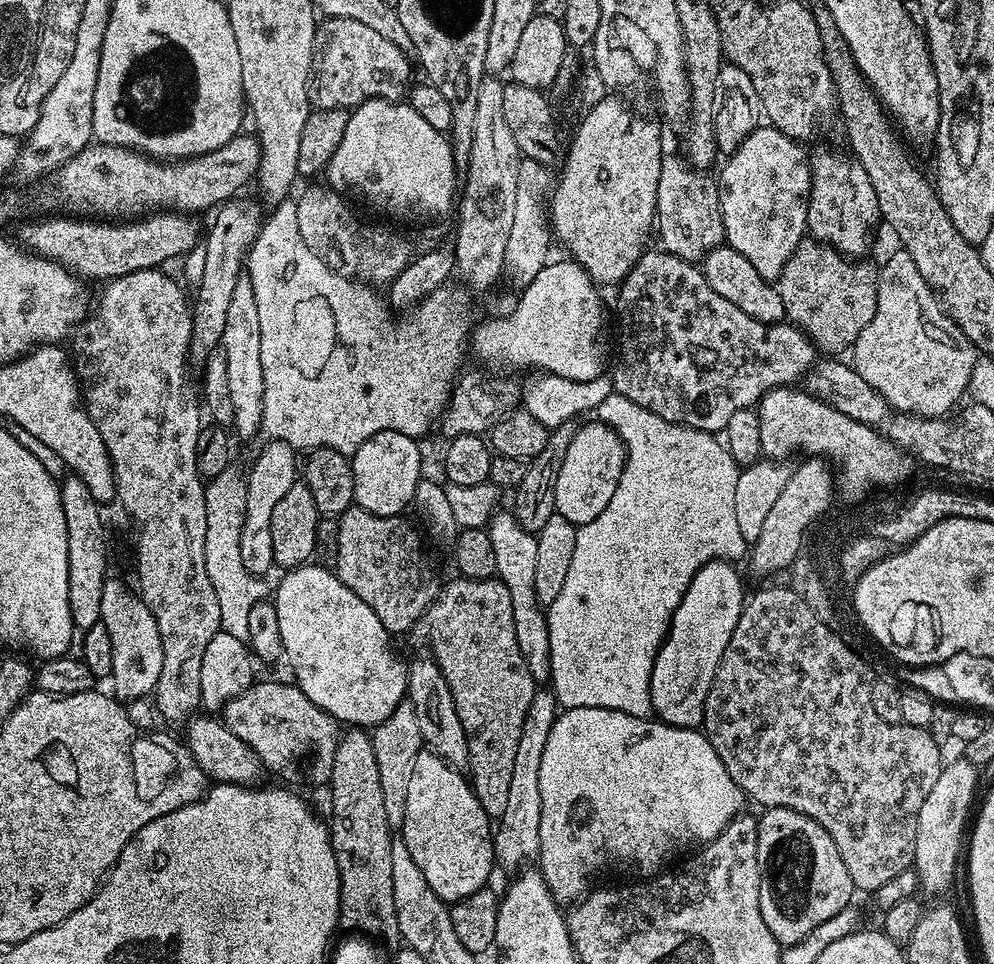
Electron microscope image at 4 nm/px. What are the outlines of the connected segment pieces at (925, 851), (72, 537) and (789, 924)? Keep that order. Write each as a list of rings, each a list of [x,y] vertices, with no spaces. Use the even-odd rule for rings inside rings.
[[[959,758],[953,764],[945,763],[938,774],[938,782],[934,782],[930,794],[926,794],[926,802],[922,802],[922,810],[918,810],[914,873],[916,872],[917,878],[920,879],[921,890],[929,892],[932,896],[946,891],[951,886],[952,879],[956,876],[956,863],[959,860],[961,863],[970,813],[977,799],[976,772],[978,772],[977,765],[965,758]],[[968,811],[970,811],[969,816]]]
[[[69,475],[68,481],[60,484],[62,508],[66,514],[66,536],[68,538],[68,557],[70,558],[70,614],[72,623],[77,629],[83,630],[100,623],[102,614],[102,590],[105,582],[110,579],[108,572],[108,540],[104,537],[104,520],[100,517],[101,501],[90,494],[86,482],[77,476]]]
[[[770,808],[761,813],[756,822],[760,913],[770,934],[774,934],[781,946],[787,946],[806,938],[814,926],[849,907],[854,889],[834,838],[814,818],[789,808]]]

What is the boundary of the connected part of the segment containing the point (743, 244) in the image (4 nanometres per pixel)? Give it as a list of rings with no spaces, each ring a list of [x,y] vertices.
[[[757,126],[752,133],[742,142],[742,146],[738,146],[738,150],[734,150],[727,157],[728,160],[724,165],[721,163],[720,176],[718,175],[718,185],[720,192],[720,204],[722,214],[722,226],[724,230],[725,241],[729,247],[732,247],[740,254],[745,255],[754,268],[758,270],[767,280],[775,281],[779,279],[780,272],[784,268],[786,262],[792,256],[794,250],[799,246],[801,241],[805,239],[808,227],[808,199],[810,198],[810,186],[812,185],[812,165],[810,163],[809,153],[803,152],[801,145],[790,139],[786,134],[782,134],[777,128],[771,126]]]

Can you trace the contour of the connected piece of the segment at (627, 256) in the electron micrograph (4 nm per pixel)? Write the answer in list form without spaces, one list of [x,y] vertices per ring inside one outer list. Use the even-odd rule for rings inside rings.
[[[605,98],[589,107],[581,118],[572,141],[567,141],[564,169],[552,192],[550,232],[564,243],[569,257],[588,272],[597,285],[618,286],[630,274],[634,262],[646,251],[648,232],[653,231],[658,198],[661,157],[666,149],[660,145],[660,128],[652,120],[636,120],[636,116],[620,100]]]

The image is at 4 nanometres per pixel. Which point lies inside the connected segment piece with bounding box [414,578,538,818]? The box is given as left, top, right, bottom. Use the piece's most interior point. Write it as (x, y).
(469, 628)

